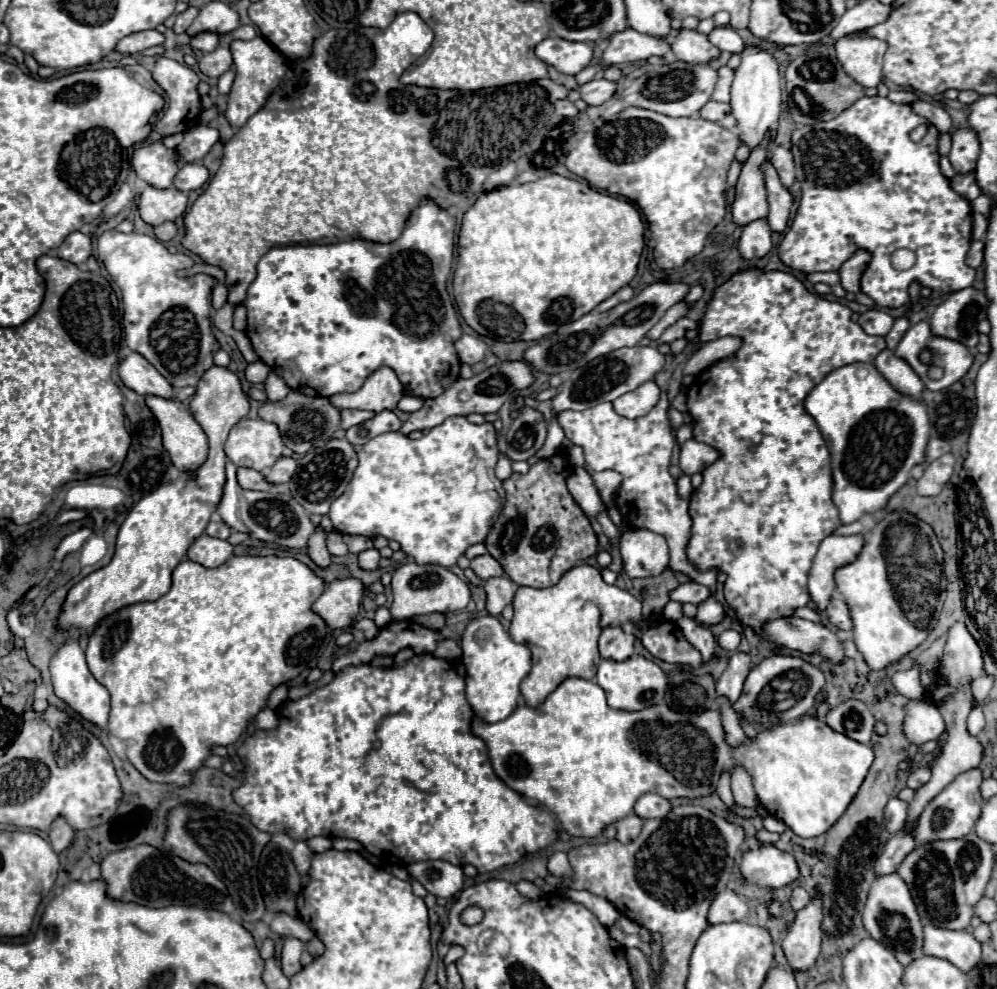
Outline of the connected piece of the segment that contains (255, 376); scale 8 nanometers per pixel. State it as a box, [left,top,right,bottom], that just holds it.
[245,360,270,385]

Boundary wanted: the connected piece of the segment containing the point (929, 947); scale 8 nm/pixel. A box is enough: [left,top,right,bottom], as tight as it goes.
[924,927,980,971]

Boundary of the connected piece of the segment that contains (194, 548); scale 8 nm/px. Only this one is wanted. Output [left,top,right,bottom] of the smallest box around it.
[188,535,232,569]

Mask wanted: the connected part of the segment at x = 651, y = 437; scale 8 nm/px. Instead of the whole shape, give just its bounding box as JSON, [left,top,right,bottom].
[558,393,724,625]

